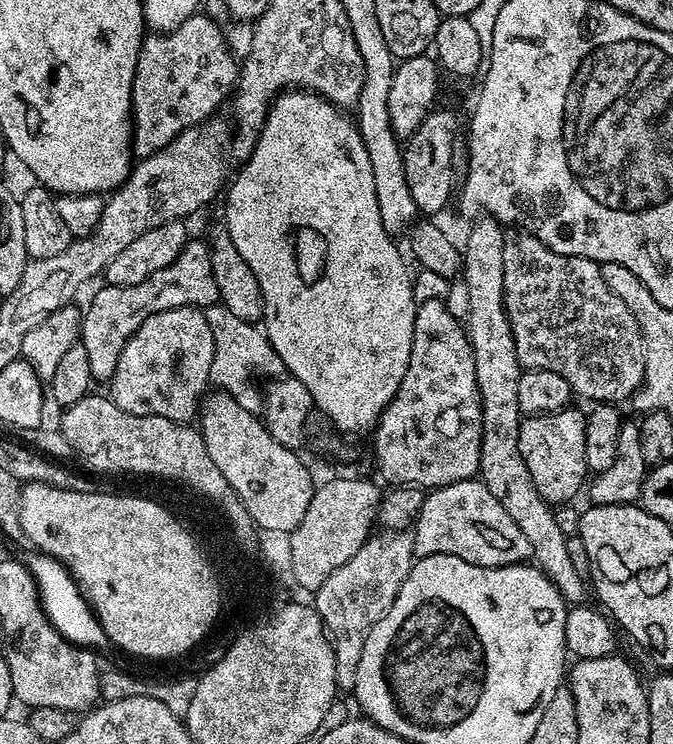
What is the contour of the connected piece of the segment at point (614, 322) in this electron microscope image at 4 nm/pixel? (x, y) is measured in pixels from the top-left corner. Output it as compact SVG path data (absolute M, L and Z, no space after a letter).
M531 234L524 236L509 235L504 242L502 250L502 266L504 267L504 309L508 315L510 330L514 336L514 346L518 350L518 358L525 369L537 368L538 370L554 370L554 374L562 374L566 382L570 382L573 393L577 397L585 396L588 402L621 402L627 401L644 383L644 339L640 333L638 322L630 310L626 310L626 302L618 298L606 286L606 278L602 278L602 270L597 261L581 256L560 256L554 250L550 250Z

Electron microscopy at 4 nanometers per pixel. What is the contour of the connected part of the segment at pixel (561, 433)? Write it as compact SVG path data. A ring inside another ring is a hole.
M576 406L560 409L559 412L543 412L541 416L524 416L518 430L518 450L530 470L534 490L547 504L564 506L576 495L581 495L589 475L586 462L585 413ZM585 476L585 480L584 480Z

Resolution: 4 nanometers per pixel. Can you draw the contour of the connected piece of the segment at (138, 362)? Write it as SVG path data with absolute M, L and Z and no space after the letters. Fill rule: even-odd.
M175 308L150 314L150 318L146 318L146 322L142 322L142 326L138 326L136 333L126 342L122 358L118 358L118 370L114 370L110 381L110 398L130 414L170 418L179 424L187 424L197 419L202 401L209 391L213 362L213 335L201 309Z

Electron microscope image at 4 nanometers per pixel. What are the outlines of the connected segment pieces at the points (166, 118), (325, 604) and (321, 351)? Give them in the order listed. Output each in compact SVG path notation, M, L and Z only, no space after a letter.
M205 14L186 18L173 32L145 35L140 45L132 83L132 151L137 157L152 156L180 132L195 128L217 115L220 103L231 97L238 79L238 61L227 48L224 28Z
M384 530L380 534L381 536L379 534L369 536L362 550L358 550L358 554L354 554L354 558L346 562L346 566L338 566L338 570L334 570L334 574L330 574L330 578L326 578L326 582L322 582L322 586L314 592L316 596L314 607L322 618L328 639L332 642L332 657L336 663L336 683L341 689L351 689L355 685L358 658L362 658L362 646L366 642L366 634L372 629L374 622L378 622L378 618L382 618L382 614L390 610L406 574L410 574L413 563L417 559L411 531Z
M284 90L277 96L280 97L267 109L252 156L244 161L242 167L235 173L234 179L227 185L228 201L224 204L224 220L228 223L225 224L226 231L230 234L238 254L246 258L246 266L250 266L250 270L254 272L254 278L258 280L258 290L262 294L264 303L262 331L274 346L278 358L282 358L291 379L302 382L302 386L310 390L313 405L319 411L326 413L333 429L344 434L347 434L346 432L371 433L375 429L376 421L394 398L406 374L406 366L410 362L414 318L418 307L412 293L414 276L411 271L408 273L408 268L404 265L395 242L392 241L395 239L386 230L386 226L382 226L382 214L378 210L378 194L374 194L374 169L370 167L370 154L366 154L366 146L362 146L362 138L356 128L355 119L314 92Z

